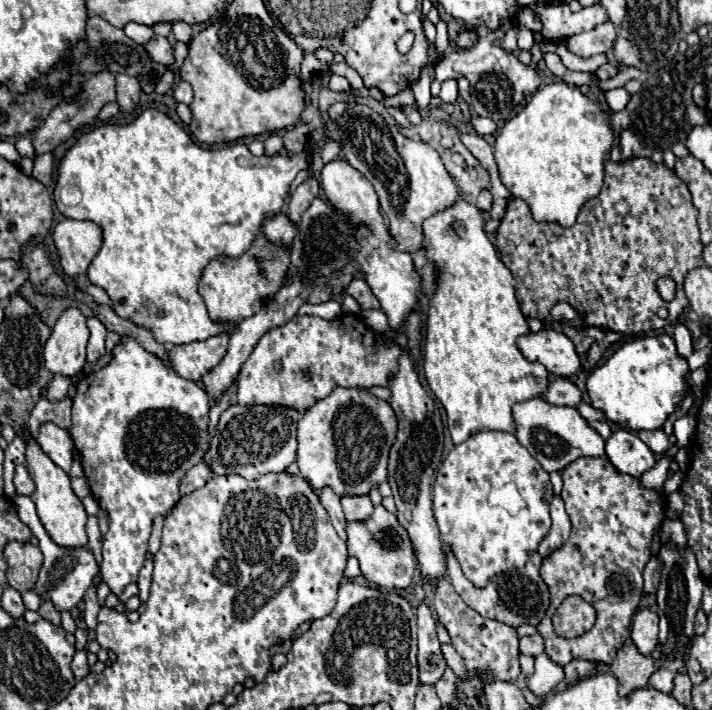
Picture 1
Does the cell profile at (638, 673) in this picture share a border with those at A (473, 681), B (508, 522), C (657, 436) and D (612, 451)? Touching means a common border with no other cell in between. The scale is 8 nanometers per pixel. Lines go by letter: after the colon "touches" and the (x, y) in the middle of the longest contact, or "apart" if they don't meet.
A: apart
B: apart
C: apart
D: apart

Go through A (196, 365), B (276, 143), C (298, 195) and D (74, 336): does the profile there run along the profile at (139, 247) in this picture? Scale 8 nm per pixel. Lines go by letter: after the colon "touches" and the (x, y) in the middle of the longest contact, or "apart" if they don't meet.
A: touches (196, 341)
B: touches (273, 155)
C: touches (286, 201)
D: apart

